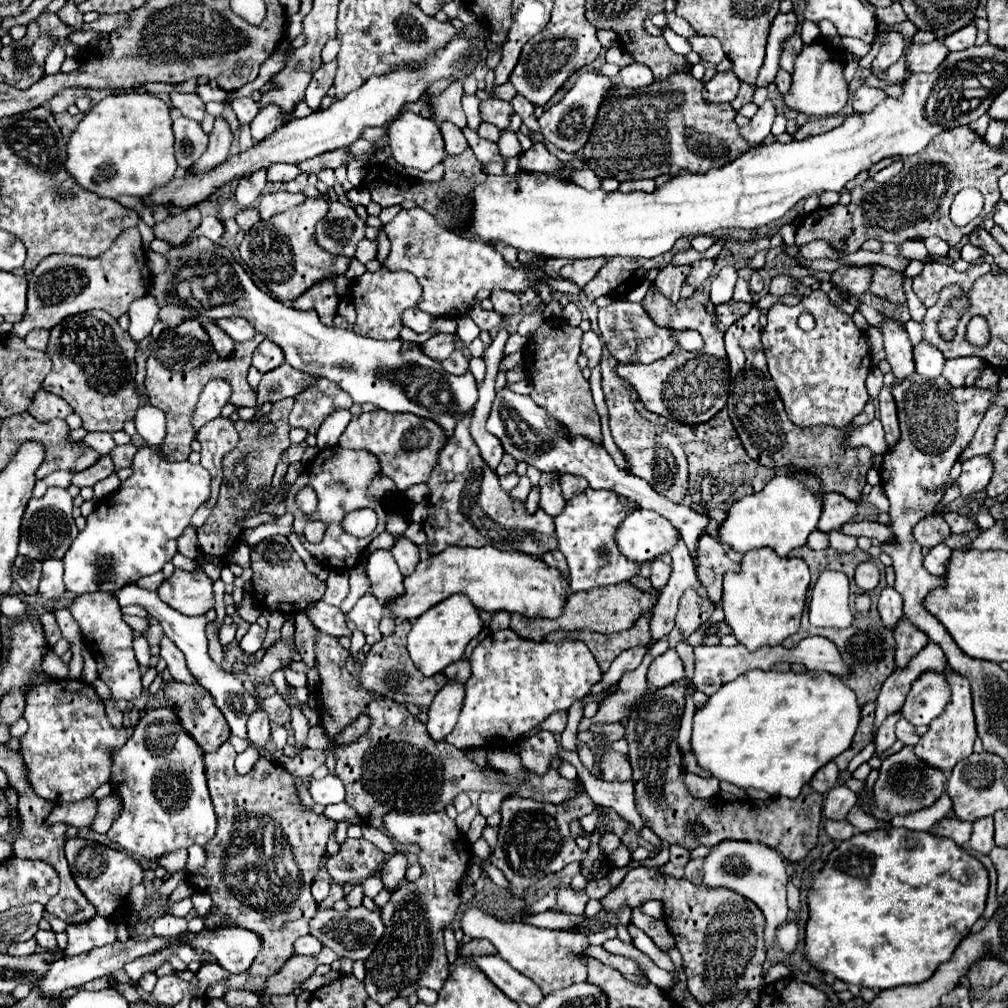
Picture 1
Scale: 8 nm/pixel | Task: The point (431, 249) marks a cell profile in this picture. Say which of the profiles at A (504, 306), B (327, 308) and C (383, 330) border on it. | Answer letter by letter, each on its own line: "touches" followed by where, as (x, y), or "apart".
A: touches (505, 289)
B: apart
C: touches (412, 275)

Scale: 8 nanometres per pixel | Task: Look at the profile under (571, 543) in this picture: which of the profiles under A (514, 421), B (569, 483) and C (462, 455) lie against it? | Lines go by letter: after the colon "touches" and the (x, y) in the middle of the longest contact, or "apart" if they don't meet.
A: touches (605, 489)
B: touches (577, 494)
C: touches (555, 533)

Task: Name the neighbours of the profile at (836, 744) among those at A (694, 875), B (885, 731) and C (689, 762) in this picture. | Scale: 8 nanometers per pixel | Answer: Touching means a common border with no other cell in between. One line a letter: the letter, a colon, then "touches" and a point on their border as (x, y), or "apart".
A: apart
B: apart
C: touches (698, 764)

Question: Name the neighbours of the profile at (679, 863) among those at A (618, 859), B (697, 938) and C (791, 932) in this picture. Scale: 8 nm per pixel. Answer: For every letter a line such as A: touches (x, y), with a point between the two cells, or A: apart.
A: apart
B: touches (667, 876)
C: apart

